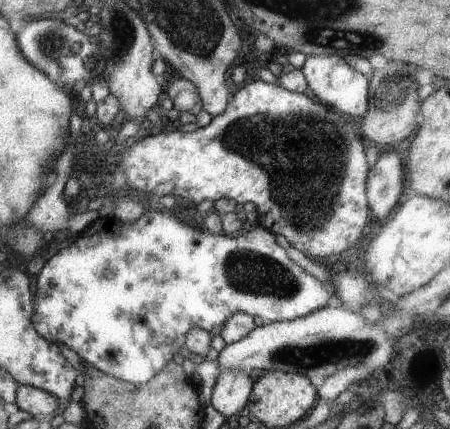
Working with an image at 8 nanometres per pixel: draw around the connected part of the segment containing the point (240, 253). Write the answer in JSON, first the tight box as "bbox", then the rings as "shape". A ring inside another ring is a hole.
{"bbox":[32,206,330,384],"shape":[[[147,206],[143,214],[133,222],[123,223],[115,217],[97,218],[91,224],[88,224],[82,232],[74,236],[76,240],[62,250],[56,252],[49,259],[44,259],[44,266],[34,277],[32,283],[32,297],[34,298],[34,328],[35,332],[50,343],[60,344],[63,350],[66,350],[71,356],[79,356],[84,364],[96,368],[99,372],[106,374],[128,383],[143,384],[148,383],[158,372],[168,364],[168,360],[186,344],[187,333],[192,328],[198,328],[208,332],[208,335],[214,337],[223,329],[227,319],[236,312],[240,312],[250,317],[258,316],[263,322],[272,323],[275,321],[290,321],[300,317],[307,316],[314,310],[320,309],[326,298],[330,296],[322,282],[318,282],[312,276],[306,276],[304,270],[300,270],[290,258],[286,256],[285,250],[280,248],[274,242],[274,234],[270,234],[267,229],[262,229],[258,224],[254,228],[241,236],[231,237],[222,235],[208,234],[200,232],[186,222],[174,218],[172,214],[166,214],[166,210]]]}

